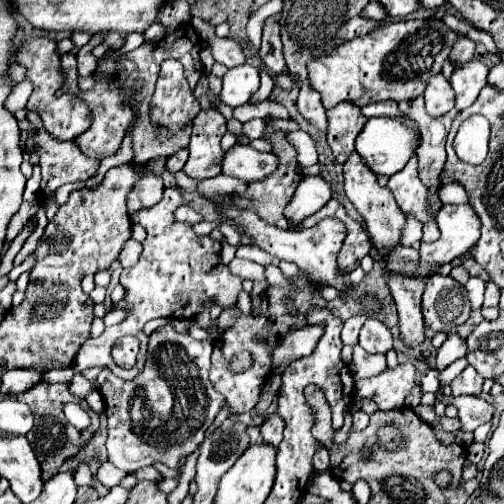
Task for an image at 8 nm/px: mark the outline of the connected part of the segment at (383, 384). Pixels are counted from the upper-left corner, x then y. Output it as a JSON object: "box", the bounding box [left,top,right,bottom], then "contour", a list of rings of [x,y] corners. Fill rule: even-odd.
{"box":[355,362,415,410],"contour":[[[411,362],[399,364],[395,370],[385,370],[375,378],[355,380],[355,394],[373,400],[379,410],[395,410],[405,404],[407,394],[415,386],[415,366]]]}

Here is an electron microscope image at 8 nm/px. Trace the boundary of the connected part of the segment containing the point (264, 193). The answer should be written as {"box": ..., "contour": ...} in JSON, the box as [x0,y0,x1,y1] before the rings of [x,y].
{"box":[233,126,303,224],"contour":[[[267,126],[267,140],[275,146],[273,152],[279,156],[279,168],[263,182],[251,182],[245,194],[233,194],[233,204],[237,204],[239,208],[255,210],[263,220],[267,220],[269,224],[275,224],[283,216],[283,210],[289,204],[289,200],[297,188],[297,182],[303,178],[303,172],[295,158],[295,148],[285,140],[285,132],[279,132],[279,130],[273,130],[271,126]]]}

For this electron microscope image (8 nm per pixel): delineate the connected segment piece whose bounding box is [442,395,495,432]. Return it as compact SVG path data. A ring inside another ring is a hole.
M443 396L442 398L445 405L452 404L459 410L459 420L463 424L461 430L469 430L473 432L477 426L491 422L495 408L483 400L481 396Z

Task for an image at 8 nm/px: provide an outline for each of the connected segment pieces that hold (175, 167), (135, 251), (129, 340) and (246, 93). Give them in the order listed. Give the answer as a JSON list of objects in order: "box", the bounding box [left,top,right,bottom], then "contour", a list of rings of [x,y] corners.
[{"box":[167,150,187,174],"contour":[[[179,150],[175,156],[171,156],[171,158],[167,160],[167,170],[175,174],[175,172],[183,170],[185,162],[187,162],[187,150]]]},{"box":[118,238,142,268],"contour":[[[130,238],[125,242],[118,260],[121,263],[122,268],[131,268],[137,264],[142,252],[142,244],[133,238]]]},{"box":[111,336,139,368],"contour":[[[123,336],[115,342],[111,350],[111,358],[121,368],[133,368],[139,354],[139,340],[135,336]]]},{"box":[221,64,259,108],"contour":[[[241,64],[233,70],[227,70],[223,76],[223,90],[221,90],[221,102],[237,108],[249,102],[249,98],[259,88],[259,70],[251,64]]]}]

